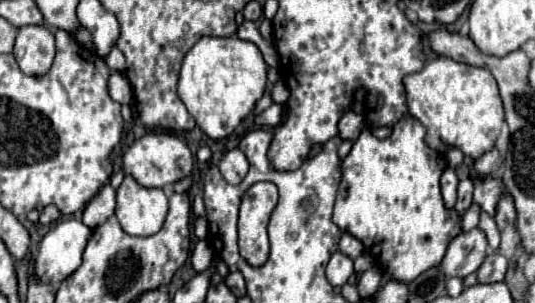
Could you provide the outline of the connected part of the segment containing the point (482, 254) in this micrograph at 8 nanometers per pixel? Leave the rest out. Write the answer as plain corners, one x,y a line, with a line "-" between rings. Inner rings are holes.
472,228
470,232
460,232
448,246
446,256
442,260
442,270
446,278
460,276
466,278
468,274
476,272
486,258
488,240
480,228

